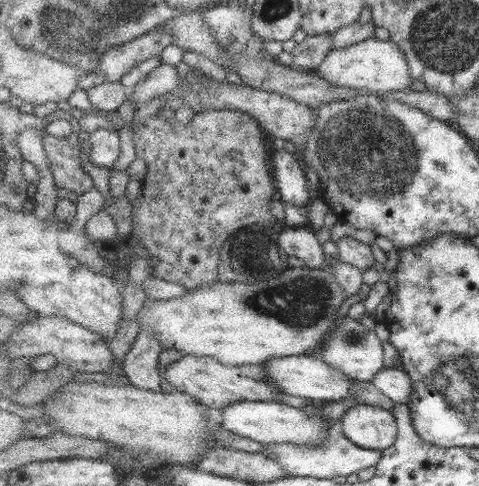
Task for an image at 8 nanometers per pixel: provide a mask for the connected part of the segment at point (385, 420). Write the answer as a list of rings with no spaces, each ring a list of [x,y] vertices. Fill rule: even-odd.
[[[373,405],[351,408],[339,427],[360,448],[383,451],[392,447],[398,437],[398,422],[393,412]]]

